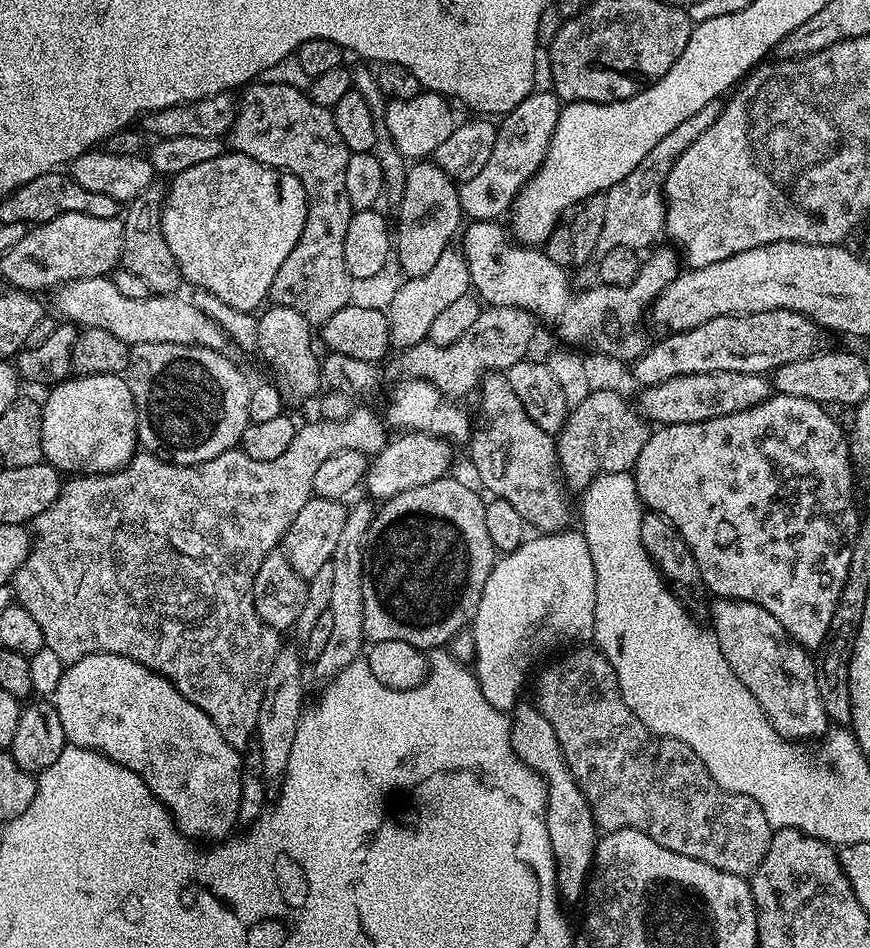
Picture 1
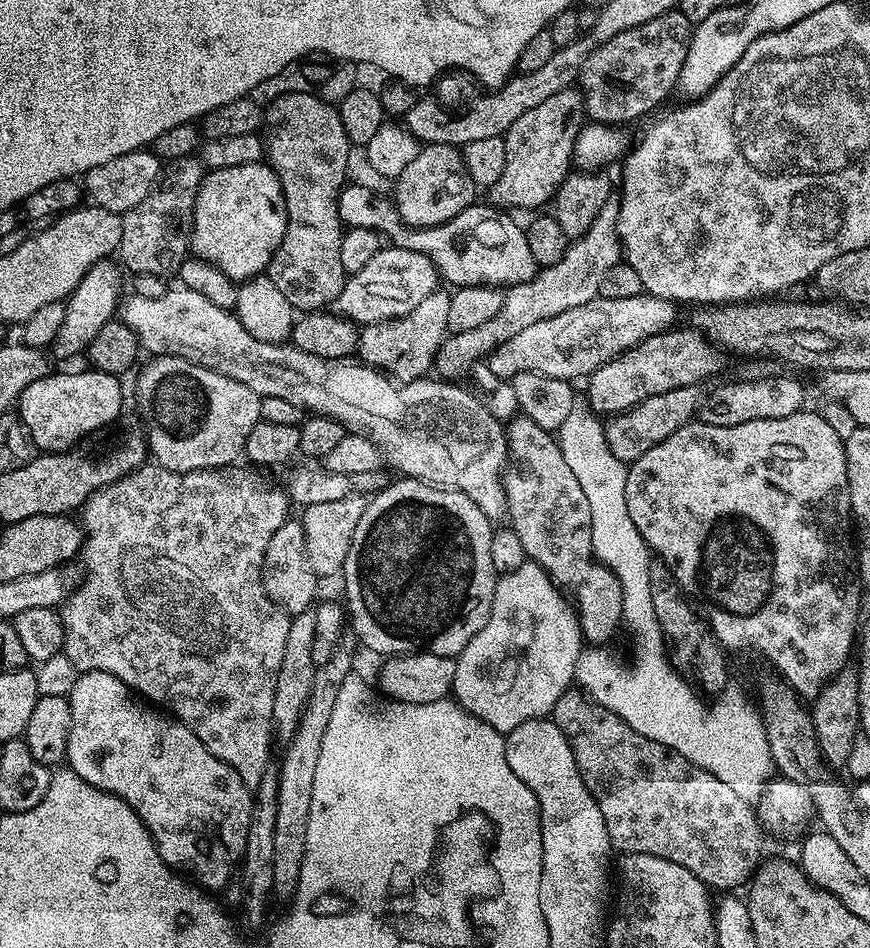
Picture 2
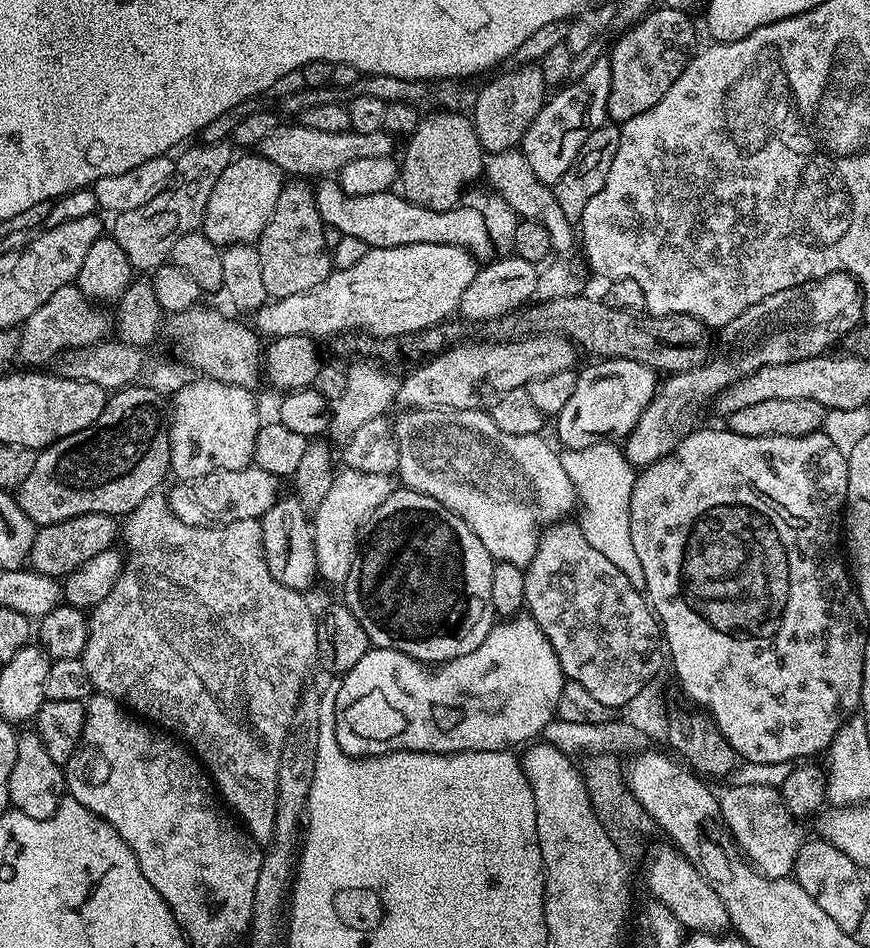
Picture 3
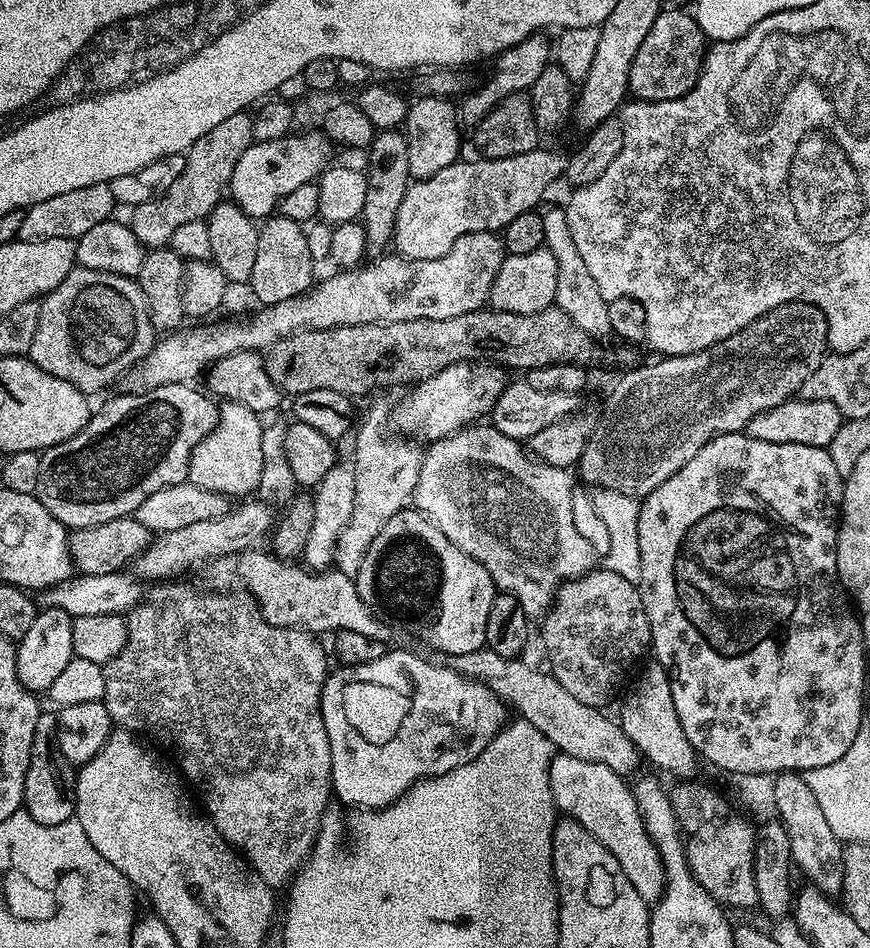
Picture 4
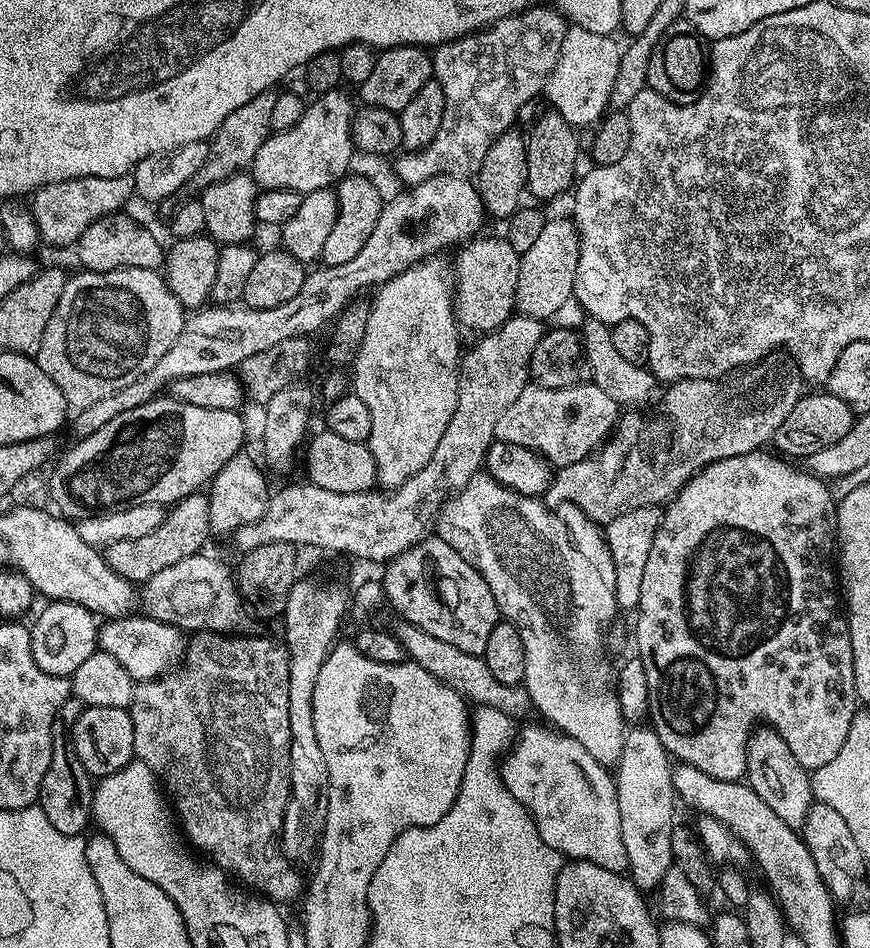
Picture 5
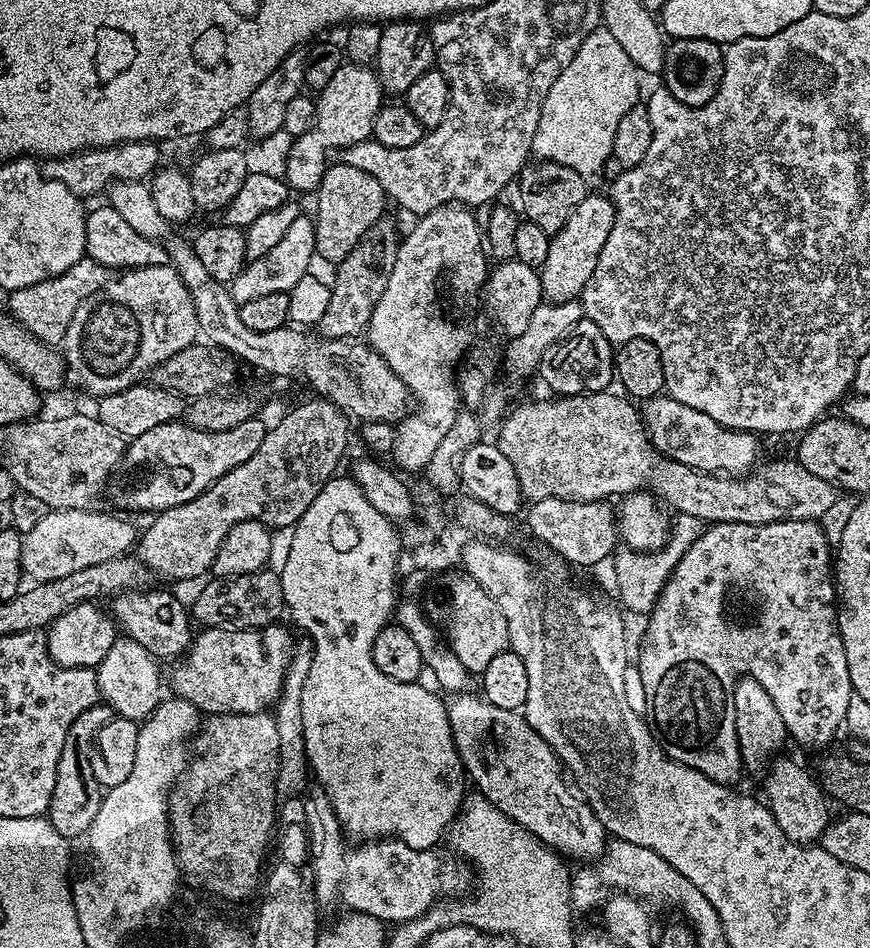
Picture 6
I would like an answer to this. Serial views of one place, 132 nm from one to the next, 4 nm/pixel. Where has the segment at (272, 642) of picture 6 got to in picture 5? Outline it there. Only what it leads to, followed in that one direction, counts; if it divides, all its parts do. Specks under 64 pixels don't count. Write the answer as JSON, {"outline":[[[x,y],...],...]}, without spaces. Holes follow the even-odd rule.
{"outline":[[[146,614],[136,615],[105,619],[98,628],[99,651],[118,658],[118,662],[122,662],[124,669],[132,675],[133,681],[159,680],[161,676],[171,673],[179,660],[181,663],[185,659],[185,633],[172,624],[152,620]]]}

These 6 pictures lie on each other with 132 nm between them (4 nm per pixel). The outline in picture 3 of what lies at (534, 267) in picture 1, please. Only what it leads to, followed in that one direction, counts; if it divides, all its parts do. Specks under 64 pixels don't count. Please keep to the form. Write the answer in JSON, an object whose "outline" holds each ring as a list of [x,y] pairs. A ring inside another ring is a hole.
{"outline":[[[324,178],[317,184],[320,185],[315,185],[314,188],[316,205],[325,225],[329,229],[337,228],[340,236],[362,238],[362,242],[366,242],[369,248],[449,244],[468,249],[480,262],[487,261],[493,255],[491,252],[494,252],[494,245],[490,234],[487,233],[486,222],[479,207],[457,206],[439,212],[405,200],[403,195],[392,190],[378,194],[351,196],[342,190],[339,179]]]}

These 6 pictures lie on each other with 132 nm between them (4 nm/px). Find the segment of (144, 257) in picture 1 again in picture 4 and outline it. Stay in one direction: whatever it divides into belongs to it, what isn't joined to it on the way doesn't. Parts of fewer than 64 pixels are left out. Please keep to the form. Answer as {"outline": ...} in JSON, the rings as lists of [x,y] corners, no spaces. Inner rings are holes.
{"outline":[[[247,111],[230,114],[230,118],[214,126],[210,134],[202,134],[202,138],[198,138],[198,142],[194,142],[184,156],[184,169],[182,174],[178,174],[178,182],[150,202],[142,202],[131,209],[130,227],[145,249],[171,245],[174,230],[181,228],[185,222],[207,221],[216,205],[225,199],[234,166],[238,166],[238,158],[242,158],[242,154],[246,154],[248,147],[254,143],[252,119]]]}

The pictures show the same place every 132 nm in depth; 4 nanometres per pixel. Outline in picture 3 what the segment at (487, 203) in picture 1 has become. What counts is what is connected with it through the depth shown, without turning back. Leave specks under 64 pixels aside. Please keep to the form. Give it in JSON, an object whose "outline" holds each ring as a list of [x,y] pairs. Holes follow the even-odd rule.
{"outline":[[[601,58],[593,62],[590,70],[586,70],[586,74],[565,83],[545,99],[537,117],[530,123],[529,129],[518,145],[519,151],[524,153],[526,162],[530,162],[530,170],[543,184],[555,186],[562,178],[562,174],[566,174],[566,170],[570,170],[570,166],[578,158],[582,142],[590,138],[595,128],[600,128],[606,123],[611,93],[610,66],[607,59]]]}

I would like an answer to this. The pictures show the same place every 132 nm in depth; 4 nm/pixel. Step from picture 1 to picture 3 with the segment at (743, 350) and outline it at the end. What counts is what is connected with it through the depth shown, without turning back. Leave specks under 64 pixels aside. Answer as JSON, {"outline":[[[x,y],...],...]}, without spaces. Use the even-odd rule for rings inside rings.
{"outline":[[[602,360],[588,362],[584,369],[579,369],[574,382],[574,394],[566,401],[566,406],[554,417],[556,436],[564,443],[565,449],[582,450],[586,446],[594,446],[605,442],[616,442],[627,437],[638,422],[638,418],[646,410],[646,406],[656,396],[658,373],[655,368],[633,360]]]}

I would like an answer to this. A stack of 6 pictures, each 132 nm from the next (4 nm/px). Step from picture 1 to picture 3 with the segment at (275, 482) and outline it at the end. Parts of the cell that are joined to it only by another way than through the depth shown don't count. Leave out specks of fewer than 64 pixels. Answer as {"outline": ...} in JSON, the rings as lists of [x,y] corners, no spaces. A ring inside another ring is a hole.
{"outline":[[[153,494],[123,517],[122,540],[128,543],[132,553],[127,553],[118,582],[114,582],[114,590],[110,590],[110,594],[106,594],[106,598],[102,598],[102,602],[98,602],[88,616],[88,637],[80,661],[82,666],[86,666],[86,674],[90,674],[92,687],[97,693],[113,696],[115,700],[123,702],[135,715],[147,718],[153,725],[179,734],[200,762],[210,760],[206,770],[214,781],[219,797],[242,821],[243,827],[255,837],[257,843],[267,843],[272,839],[274,814],[277,813],[278,763],[281,762],[282,746],[288,737],[297,702],[305,691],[304,684],[318,664],[316,612],[313,612],[303,593],[282,586],[274,574],[270,574],[270,566],[266,566],[264,557],[259,520],[239,520],[202,528],[190,526],[170,510],[167,495]]]}

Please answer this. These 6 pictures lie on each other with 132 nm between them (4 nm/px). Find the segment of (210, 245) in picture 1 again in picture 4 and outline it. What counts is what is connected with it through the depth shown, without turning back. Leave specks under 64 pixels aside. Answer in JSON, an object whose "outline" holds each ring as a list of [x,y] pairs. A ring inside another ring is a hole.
{"outline":[[[320,130],[299,132],[274,138],[274,142],[257,140],[248,147],[246,154],[242,154],[242,158],[238,158],[238,166],[234,166],[234,174],[228,183],[228,192],[231,203],[237,204],[247,216],[267,218],[273,215],[286,194],[298,190],[298,186],[319,181],[325,168],[329,167],[333,141]]]}

